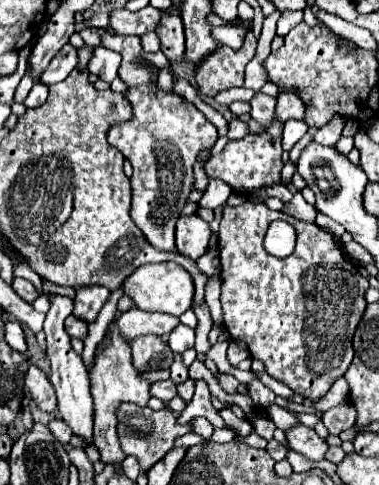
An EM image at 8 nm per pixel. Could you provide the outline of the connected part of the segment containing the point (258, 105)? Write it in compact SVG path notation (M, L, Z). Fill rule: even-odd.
M257 92L255 98L251 100L251 118L259 122L261 128L269 128L269 124L275 122L275 106L277 98Z

